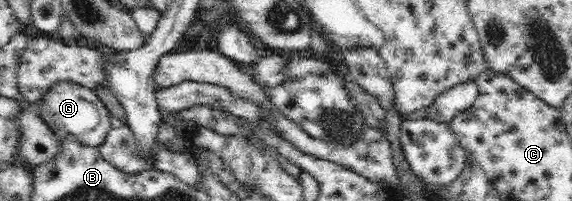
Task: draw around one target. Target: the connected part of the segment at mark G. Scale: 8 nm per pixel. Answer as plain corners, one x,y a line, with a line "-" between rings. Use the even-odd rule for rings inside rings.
72,81
55,83
44,93
39,107
43,119
56,130
58,137
73,137
80,144
92,147
102,147
112,127
116,125
108,108
94,90

